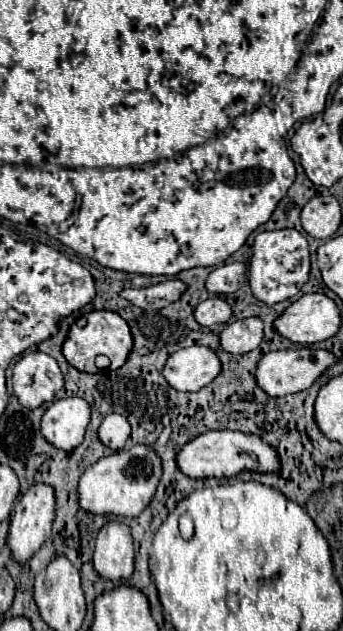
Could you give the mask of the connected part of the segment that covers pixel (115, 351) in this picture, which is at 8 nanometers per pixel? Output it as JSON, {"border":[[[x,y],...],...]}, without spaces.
{"border":[[[94,310],[94,312],[90,312],[90,314],[86,314],[80,322],[74,322],[74,324],[72,324],[72,328],[70,328],[70,332],[68,332],[68,338],[66,338],[66,342],[64,342],[62,352],[64,352],[66,360],[68,360],[74,368],[78,368],[80,372],[96,374],[98,368],[96,368],[94,360],[96,360],[98,354],[106,354],[106,356],[110,358],[110,362],[112,362],[110,368],[112,368],[112,370],[118,370],[118,368],[126,362],[126,358],[128,358],[128,354],[130,354],[130,350],[132,350],[132,342],[134,342],[134,340],[132,340],[132,334],[130,334],[130,328],[128,328],[126,320],[122,320],[116,312]]]}

